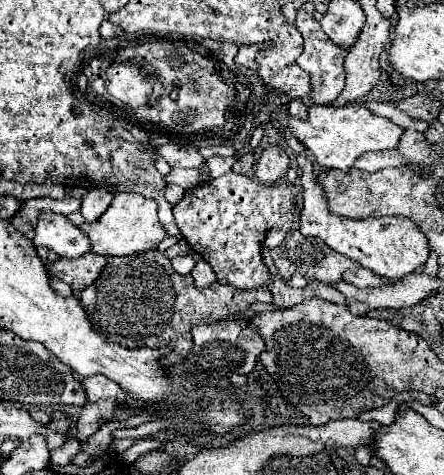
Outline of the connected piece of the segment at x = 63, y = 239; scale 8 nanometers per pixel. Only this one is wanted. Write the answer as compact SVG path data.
M45 212L39 218L39 224L35 228L35 246L47 246L49 250L55 250L59 256L65 258L79 258L81 254L91 250L89 238L73 226L67 216Z

